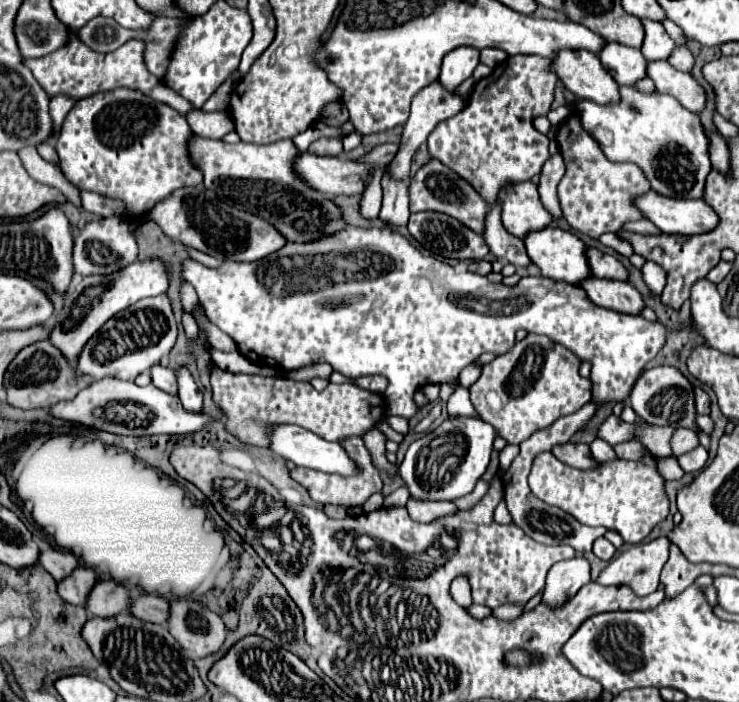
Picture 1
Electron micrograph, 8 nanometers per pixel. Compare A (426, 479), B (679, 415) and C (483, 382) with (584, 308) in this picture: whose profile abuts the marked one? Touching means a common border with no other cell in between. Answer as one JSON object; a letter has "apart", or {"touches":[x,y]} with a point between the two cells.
{"A":{"touches":[464,415]},"B":{"touches":[633,385]},"C":{"touches":[558,343]}}

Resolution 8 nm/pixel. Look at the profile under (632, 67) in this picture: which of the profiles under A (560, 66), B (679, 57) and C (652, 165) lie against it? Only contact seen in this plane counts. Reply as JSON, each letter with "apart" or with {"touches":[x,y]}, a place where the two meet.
{"A":{"touches":[607,70]},"B":"apart","C":{"touches":[626,85]}}

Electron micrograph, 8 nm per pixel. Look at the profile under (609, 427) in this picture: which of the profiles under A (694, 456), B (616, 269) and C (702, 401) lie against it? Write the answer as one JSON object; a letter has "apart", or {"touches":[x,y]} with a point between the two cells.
{"A":"apart","B":"apart","C":"apart"}

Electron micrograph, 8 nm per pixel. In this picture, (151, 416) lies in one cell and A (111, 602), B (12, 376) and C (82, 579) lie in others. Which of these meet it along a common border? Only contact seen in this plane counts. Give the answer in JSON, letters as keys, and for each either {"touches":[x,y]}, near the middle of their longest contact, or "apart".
{"A":"apart","B":{"touches":[68,399]},"C":"apart"}

